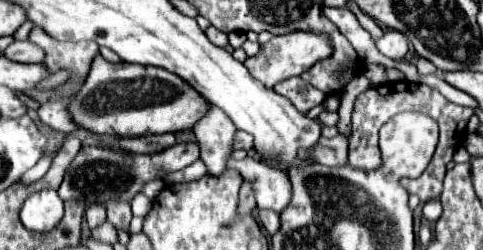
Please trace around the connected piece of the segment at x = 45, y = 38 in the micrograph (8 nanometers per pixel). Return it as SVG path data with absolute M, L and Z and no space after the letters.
M34 27L30 37L32 43L40 45L46 51L44 65L50 69L50 73L56 73L58 69L72 69L74 79L84 79L90 71L92 59L98 55L98 45L92 41L58 41L50 37L42 27Z

